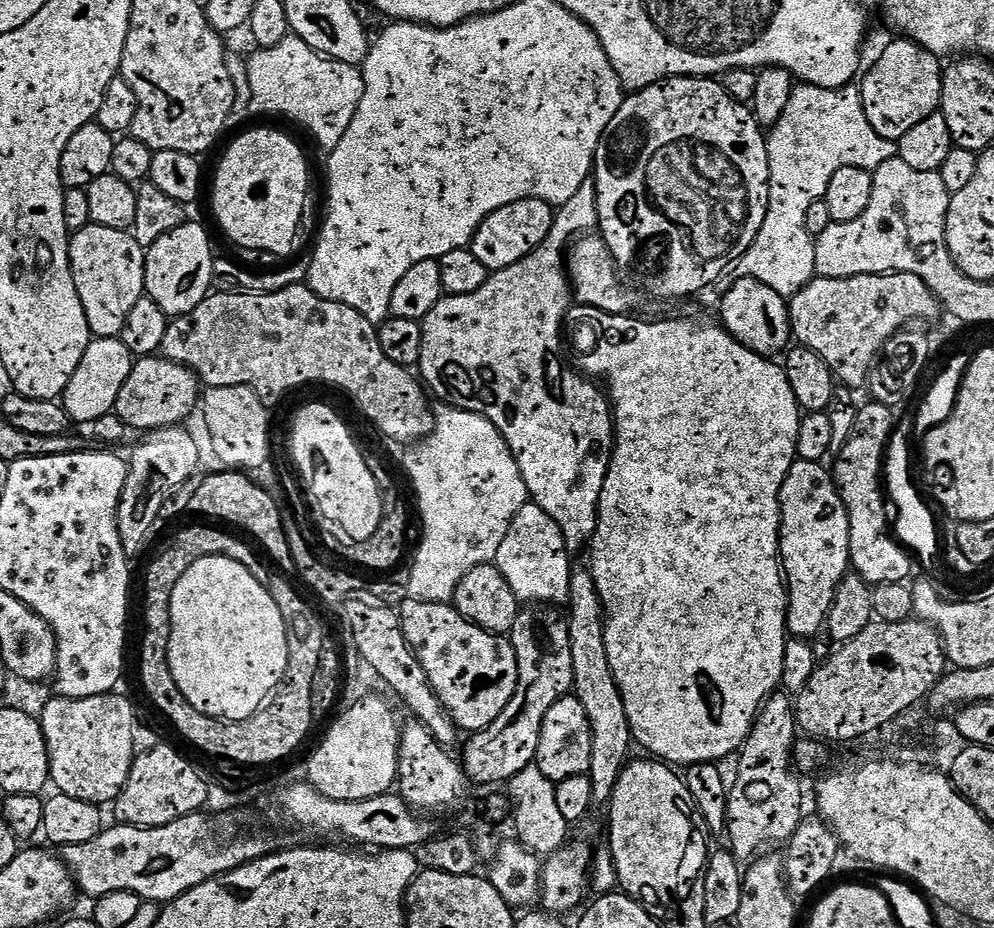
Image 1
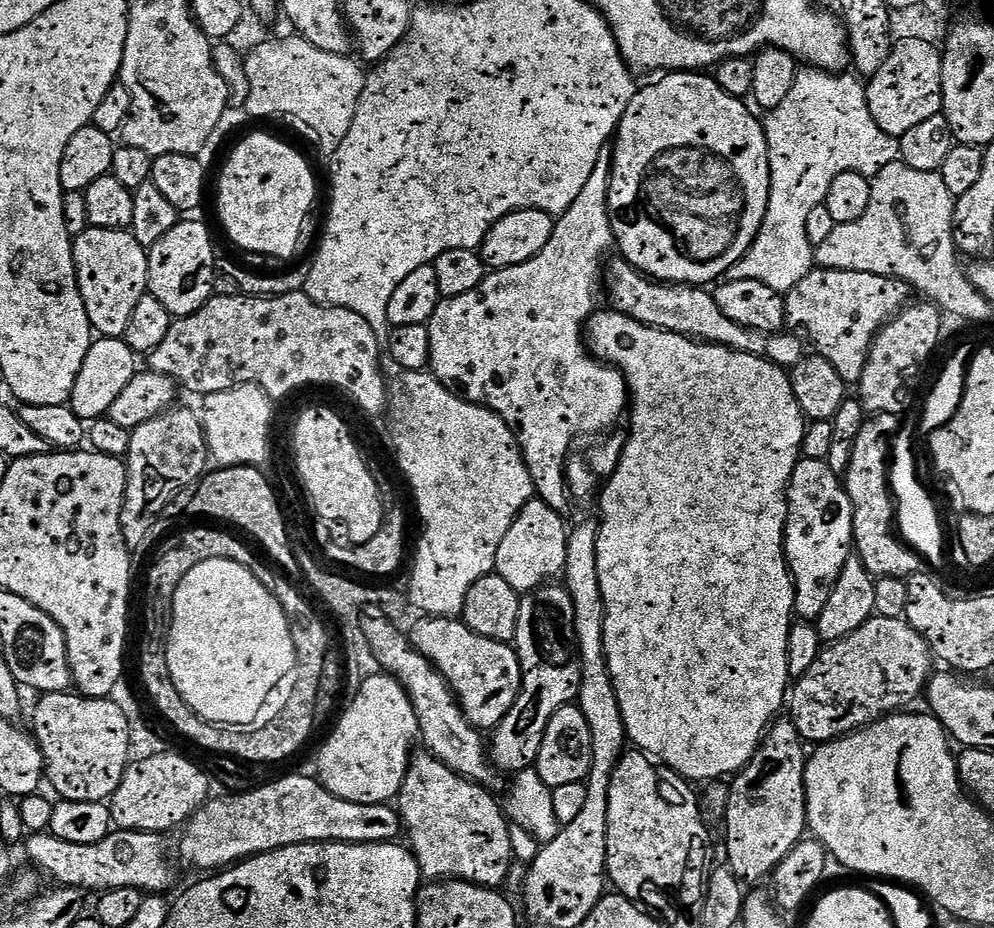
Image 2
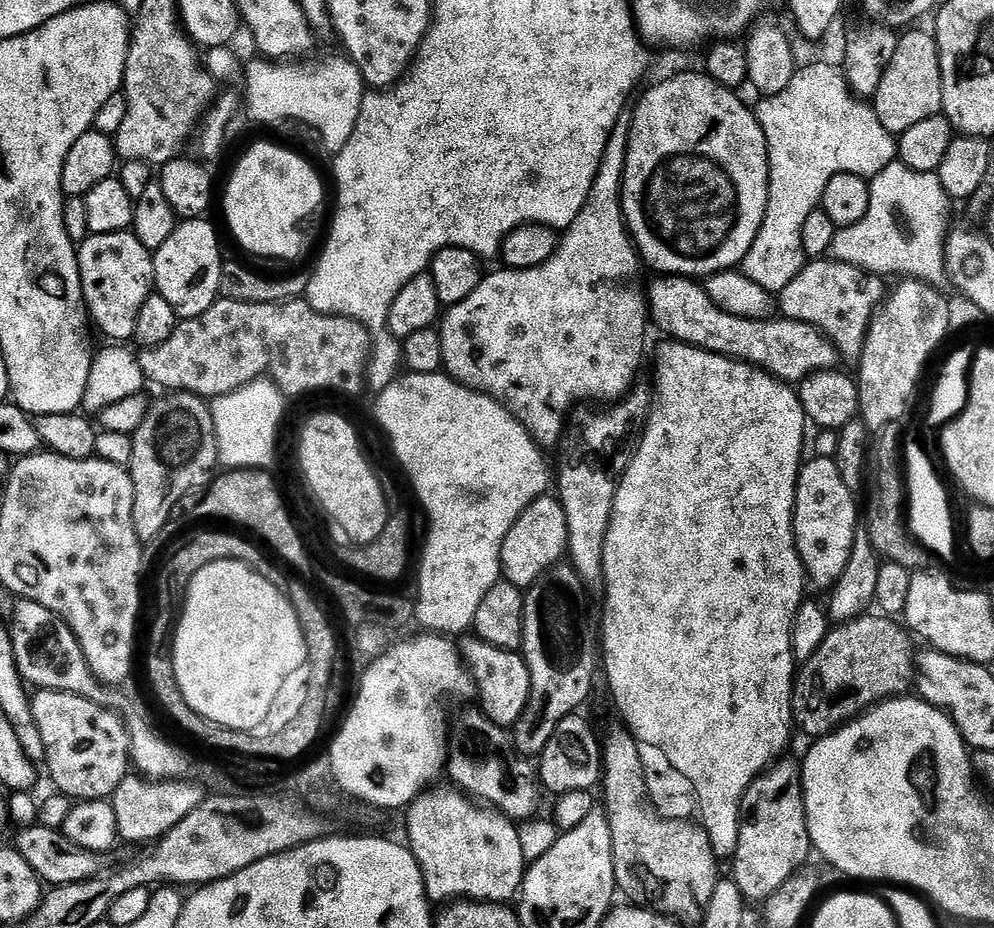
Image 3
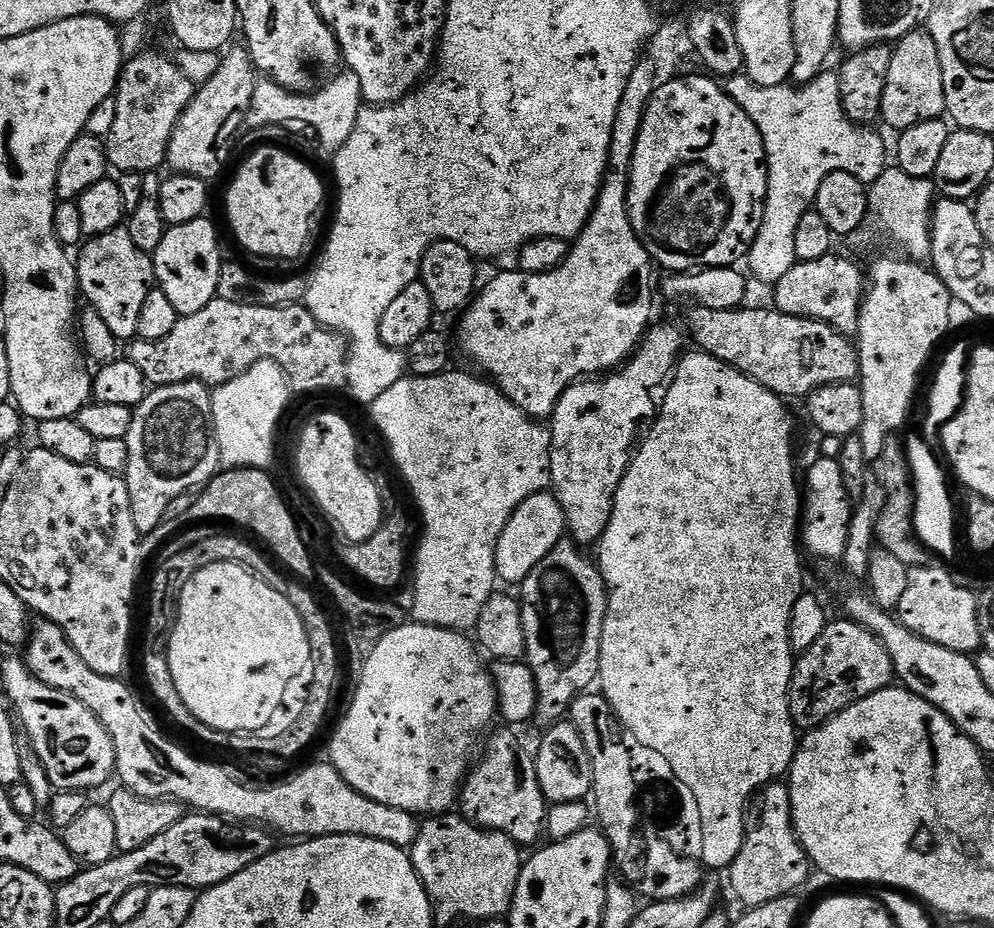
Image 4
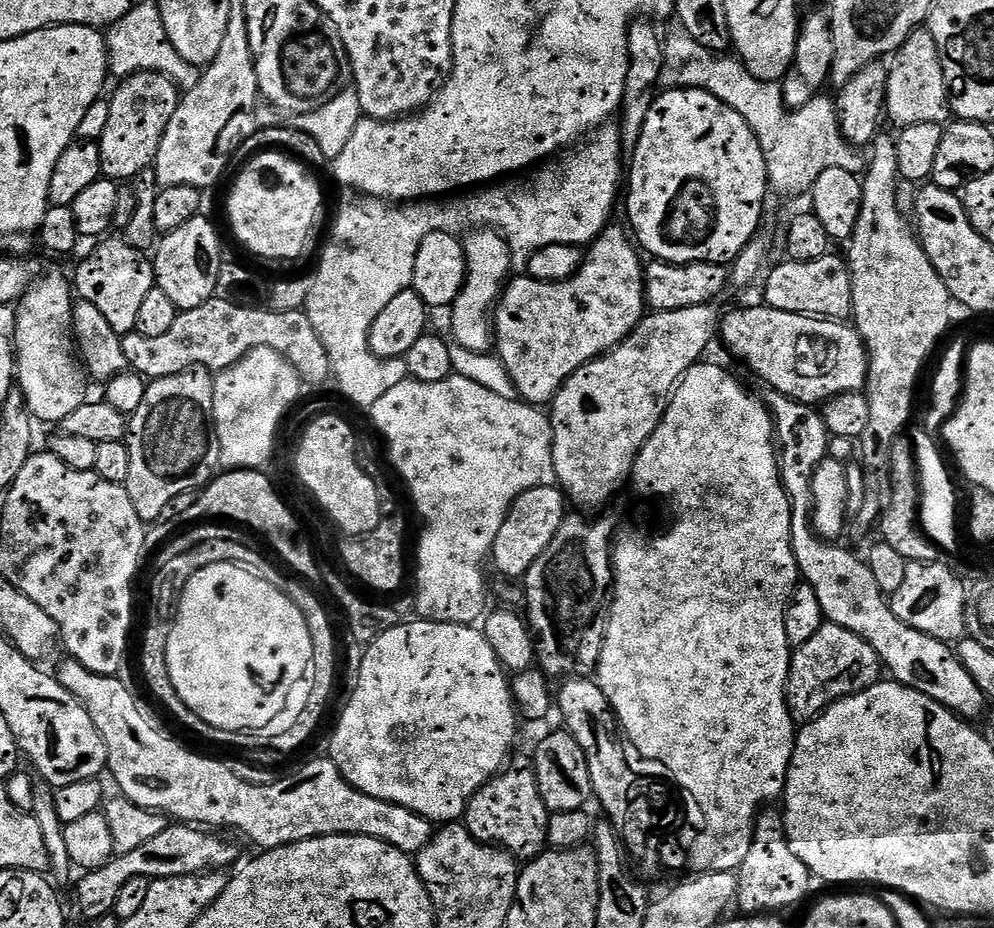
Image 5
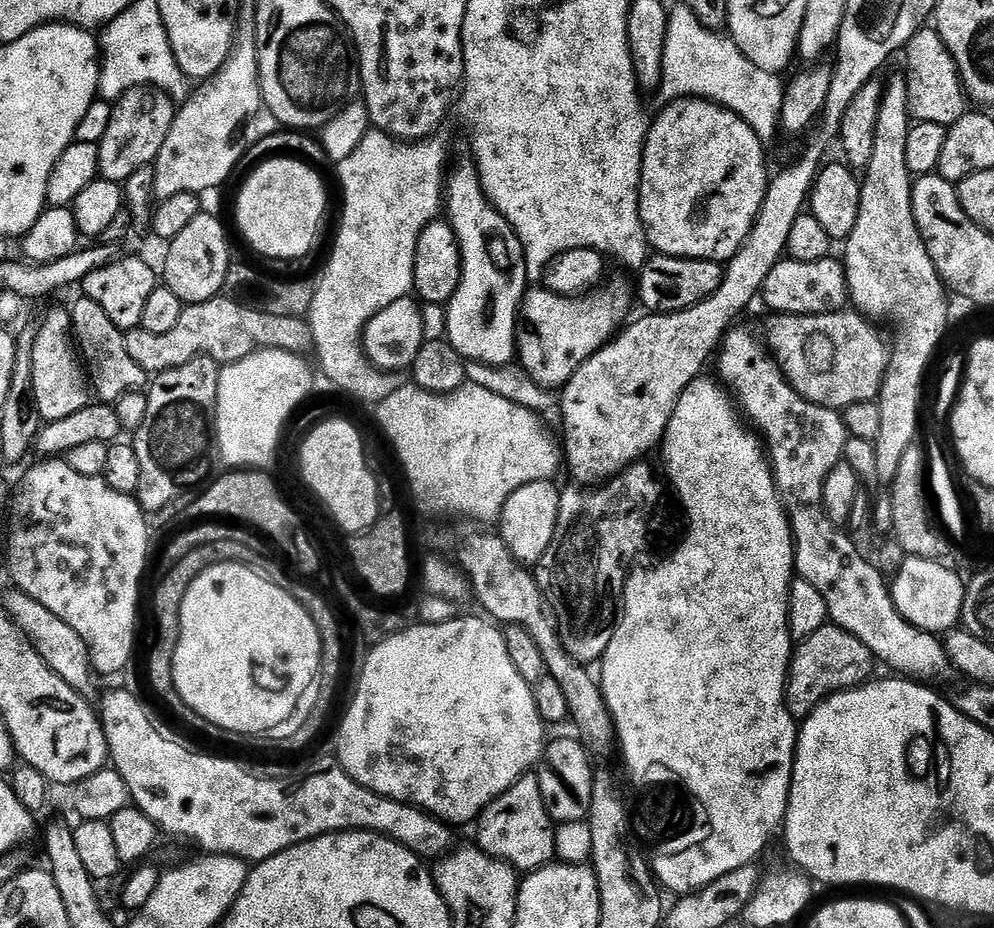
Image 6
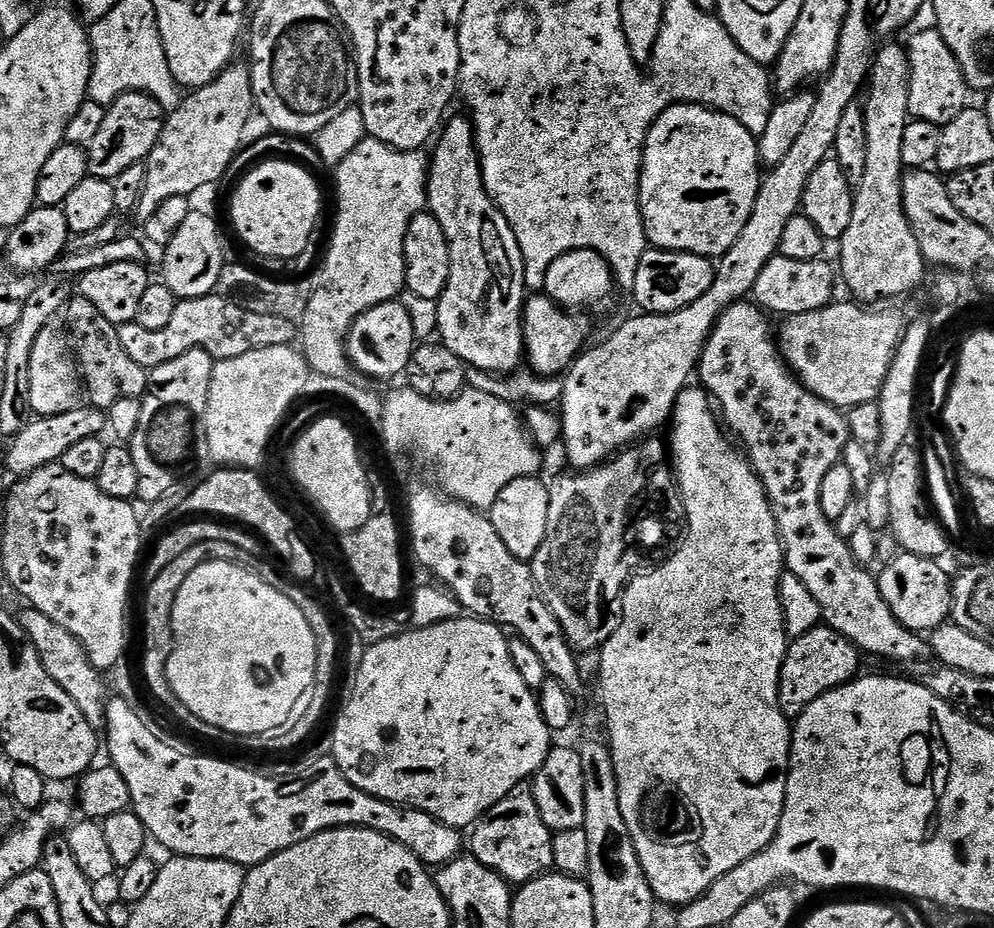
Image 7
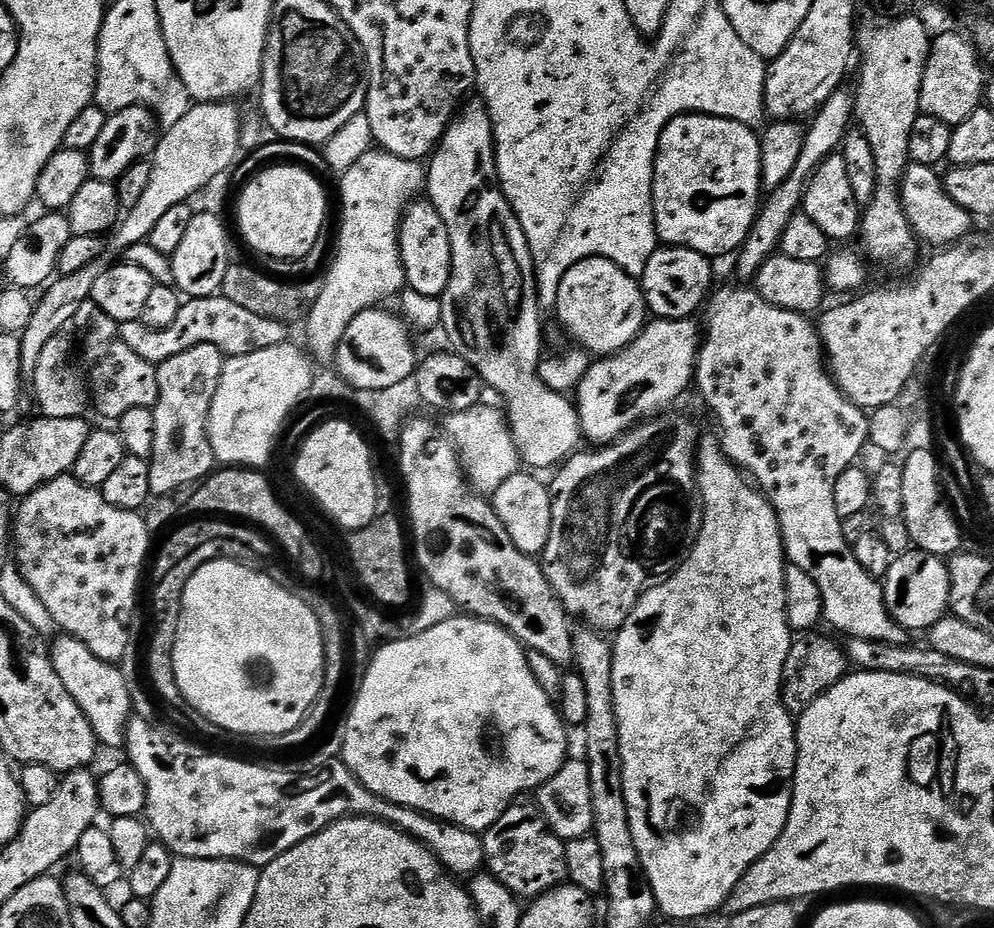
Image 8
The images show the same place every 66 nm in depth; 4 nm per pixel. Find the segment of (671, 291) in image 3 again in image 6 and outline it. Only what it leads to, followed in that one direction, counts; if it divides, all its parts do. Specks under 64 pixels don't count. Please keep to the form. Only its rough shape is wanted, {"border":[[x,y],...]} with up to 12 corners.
{"border":[[855,310],[769,315],[763,343],[802,399],[876,400],[890,348]]}

